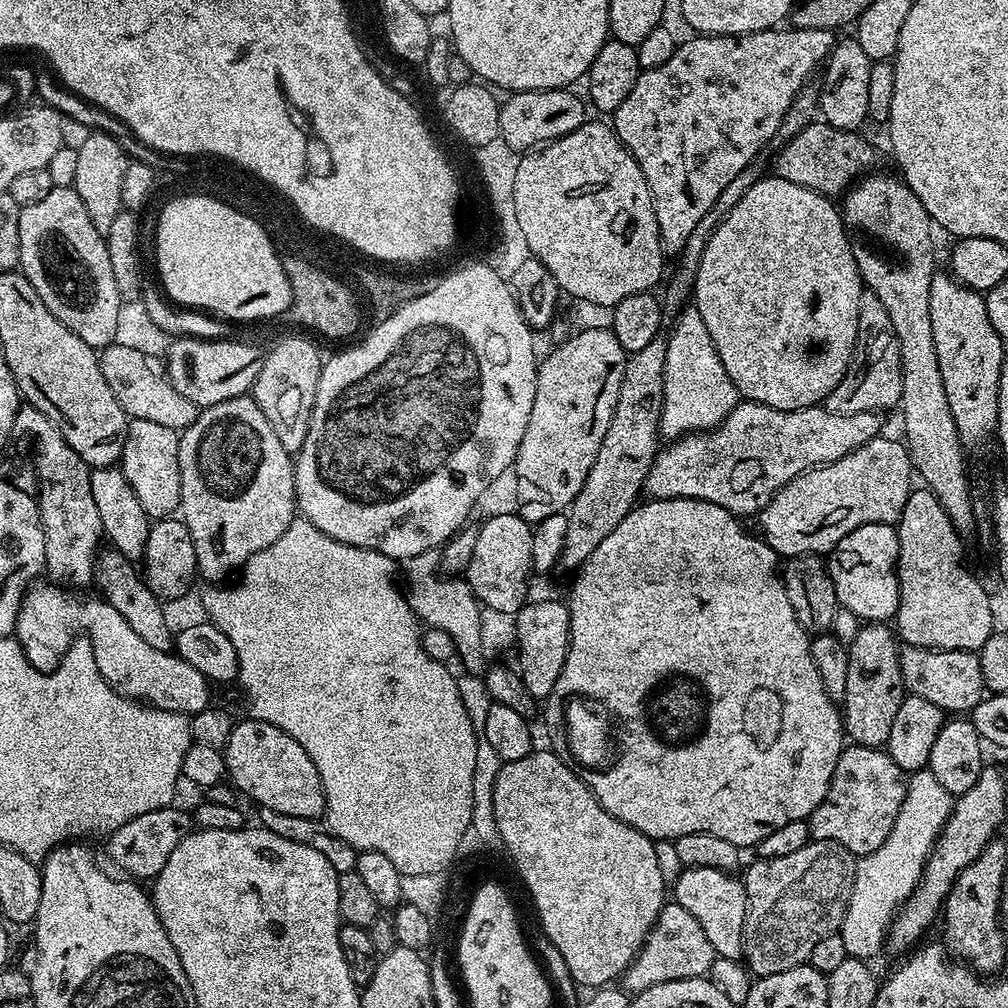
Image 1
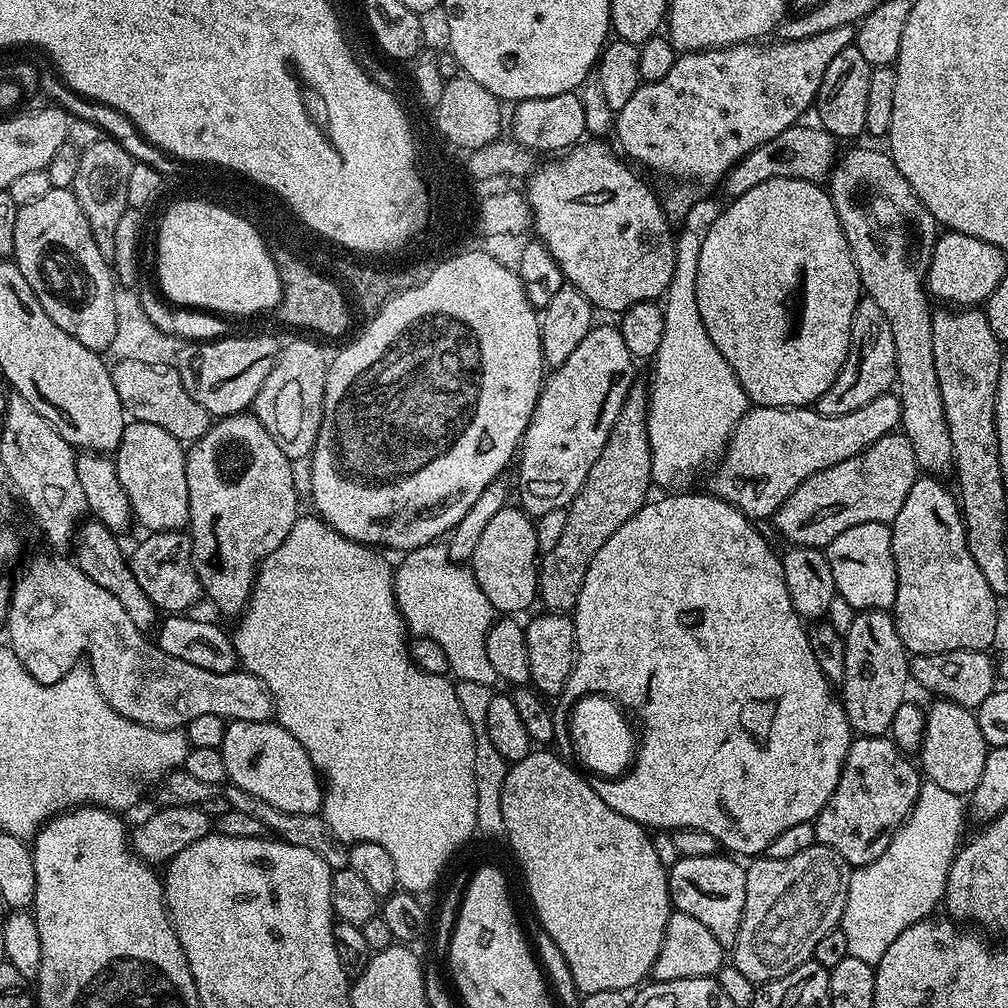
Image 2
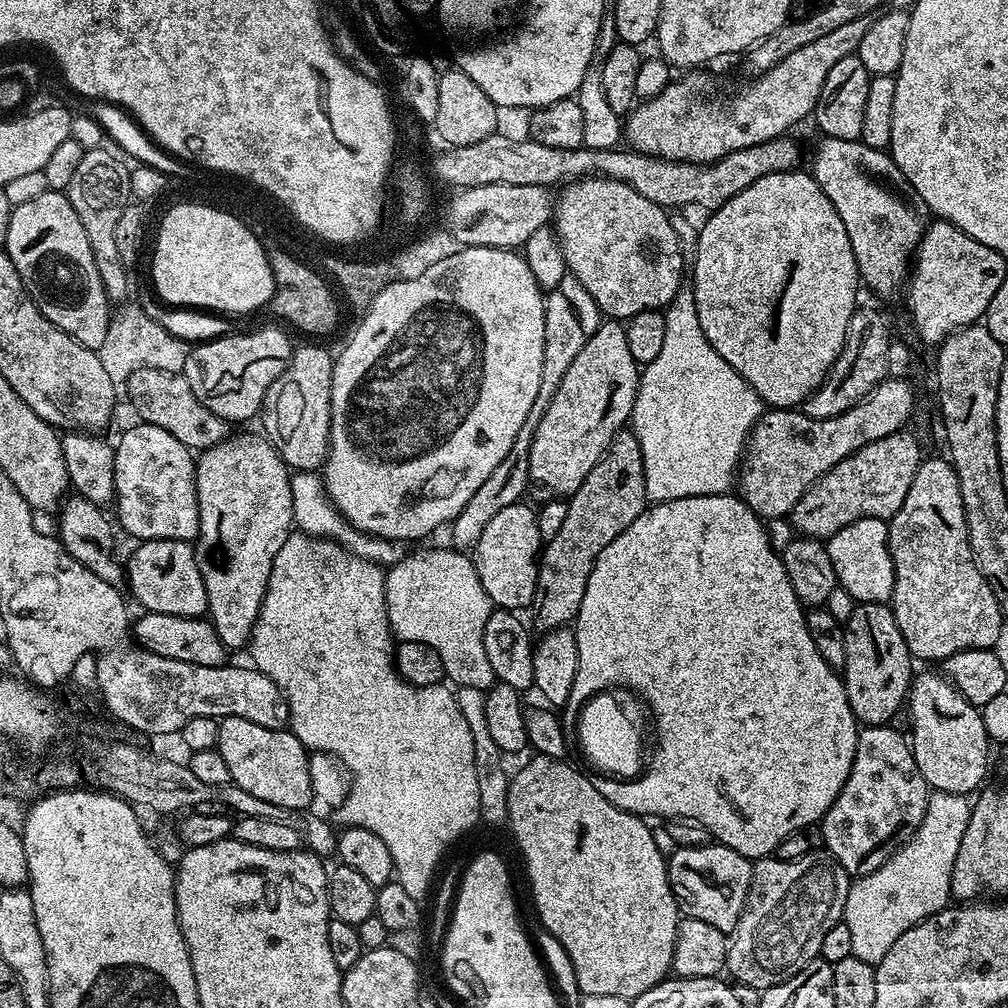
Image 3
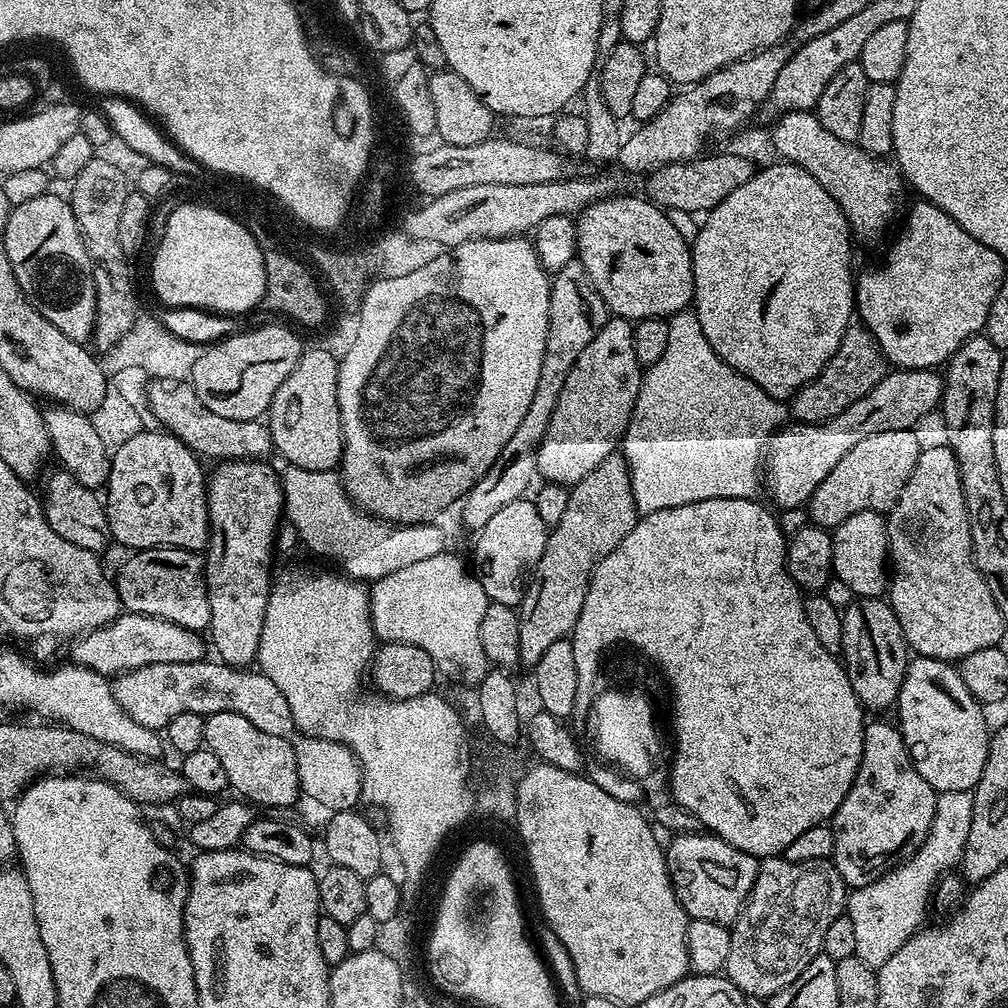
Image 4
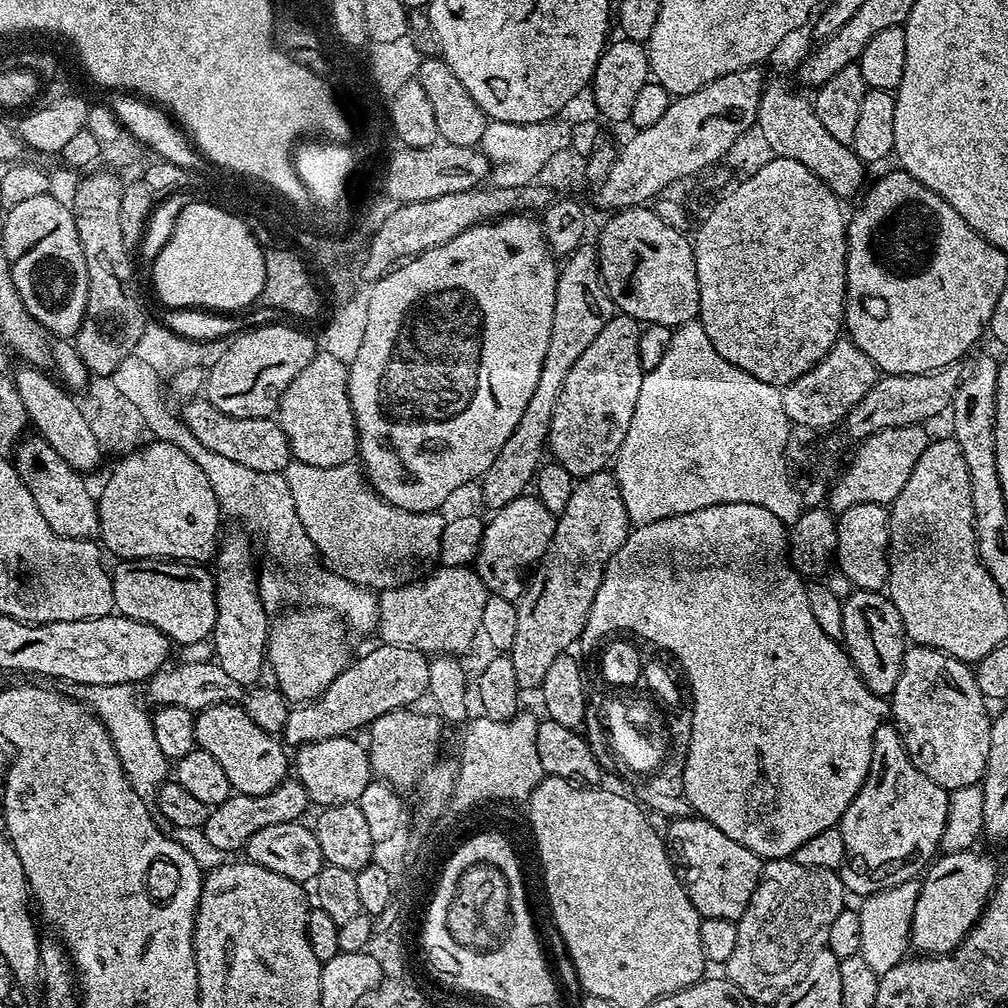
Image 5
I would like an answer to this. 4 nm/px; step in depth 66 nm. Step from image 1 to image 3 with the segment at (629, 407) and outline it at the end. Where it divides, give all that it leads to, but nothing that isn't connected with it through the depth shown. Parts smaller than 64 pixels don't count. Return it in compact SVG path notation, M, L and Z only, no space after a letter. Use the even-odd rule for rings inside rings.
M621 430L616 433L594 470L590 470L586 478L582 478L582 486L578 486L576 493L567 497L567 501L566 518L558 529L558 534L554 534L554 538L550 538L543 545L536 570L536 593L530 612L536 615L536 624L540 630L562 628L575 621L582 606L582 594L586 594L586 582L594 570L598 554L602 554L602 550L606 550L606 546L610 546L610 542L614 542L614 538L618 538L618 534L622 534L622 530L626 530L626 526L630 526L630 522L634 522L634 518L638 518L638 514L642 514L649 507L642 450L632 431Z

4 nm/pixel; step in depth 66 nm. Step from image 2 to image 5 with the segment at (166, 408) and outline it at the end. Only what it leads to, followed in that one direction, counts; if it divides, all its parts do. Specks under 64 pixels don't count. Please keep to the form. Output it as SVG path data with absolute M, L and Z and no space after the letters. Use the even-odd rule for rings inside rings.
M188 398L183 401L182 419L190 432L207 449L223 457L230 458L239 466L249 467L256 472L283 473L284 467L292 459L292 451L288 439L275 419L234 418L230 414L222 414L212 403L203 398Z

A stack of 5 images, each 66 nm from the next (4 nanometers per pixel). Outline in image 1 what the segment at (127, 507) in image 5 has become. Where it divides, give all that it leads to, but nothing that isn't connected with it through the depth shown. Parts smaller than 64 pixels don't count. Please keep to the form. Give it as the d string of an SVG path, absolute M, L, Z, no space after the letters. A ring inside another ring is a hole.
M129 419L128 433L124 435L124 453L119 463L126 474L126 482L134 486L142 510L150 518L168 518L180 507L182 474L178 474L178 446L180 437L177 429L158 426L158 422Z

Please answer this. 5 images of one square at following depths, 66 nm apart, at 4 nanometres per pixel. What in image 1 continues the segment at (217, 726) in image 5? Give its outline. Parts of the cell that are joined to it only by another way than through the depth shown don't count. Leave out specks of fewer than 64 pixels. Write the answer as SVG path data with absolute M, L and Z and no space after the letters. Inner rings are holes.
M244 718L244 721L233 723L230 730L230 742L223 748L224 767L229 781L241 793L244 792L260 808L278 810L278 814L294 814L294 818L306 818L319 821L324 814L324 787L318 778L318 770L314 770L314 762L310 762L310 754L290 738L278 726L270 726L270 722Z

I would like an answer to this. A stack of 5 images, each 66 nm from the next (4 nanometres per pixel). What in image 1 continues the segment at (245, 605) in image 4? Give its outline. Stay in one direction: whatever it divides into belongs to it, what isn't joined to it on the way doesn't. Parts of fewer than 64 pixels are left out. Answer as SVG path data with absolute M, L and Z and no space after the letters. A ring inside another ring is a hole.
M251 395L199 409L192 425L183 429L179 437L178 474L182 474L182 494L178 512L194 542L197 573L208 582L224 582L231 572L232 575L239 573L258 550L266 550L270 542L278 542L286 526L297 519L294 460L282 442L278 442L270 422L266 422L266 414L258 410Z

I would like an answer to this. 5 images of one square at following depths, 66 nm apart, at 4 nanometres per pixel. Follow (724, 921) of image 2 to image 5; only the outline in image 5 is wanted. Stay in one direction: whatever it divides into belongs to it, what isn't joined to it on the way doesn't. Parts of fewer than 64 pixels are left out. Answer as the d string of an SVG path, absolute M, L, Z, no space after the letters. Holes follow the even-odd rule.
M693 814L671 821L669 841L680 840L680 860L684 863L682 879L693 906L705 920L722 918L733 922L740 919L760 881L761 857L746 846L738 846L734 838L726 838L718 826Z

